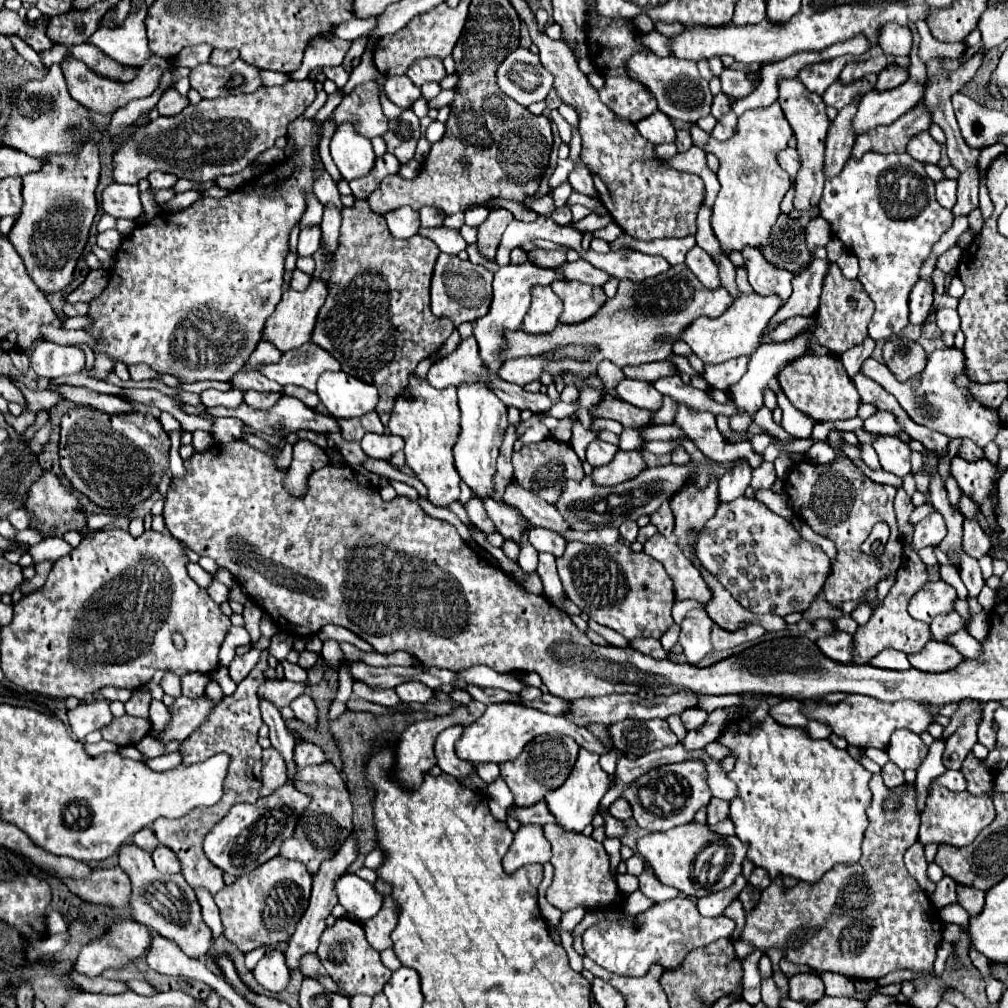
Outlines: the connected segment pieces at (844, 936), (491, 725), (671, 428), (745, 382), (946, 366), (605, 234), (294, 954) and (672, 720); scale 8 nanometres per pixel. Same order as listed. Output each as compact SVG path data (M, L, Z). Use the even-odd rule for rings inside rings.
M873 775L869 783L873 791L873 803L867 809L869 829L863 839L863 855L857 865L837 865L825 873L825 877L809 889L809 885L801 885L801 881L785 891L783 881L773 881L765 891L761 891L759 905L747 915L747 925L743 929L741 939L753 943L759 949L779 947L785 957L793 963L807 965L813 969L825 969L833 973L841 973L849 979L879 979L891 971L911 969L911 971L931 971L937 947L941 943L941 917L937 907L925 897L919 889L917 881L907 873L903 855L917 841L919 833L919 813L915 811L915 787L897 787L887 789L883 785L881 775ZM897 795L901 797L901 807L897 811L883 811L881 803L885 797Z
M495 703L489 705L487 711L469 727L465 727L461 739L455 743L455 753L459 759L469 761L471 765L479 765L479 763L505 763L505 761L513 761L519 757L519 753L523 751L523 747L535 739L537 735L543 733L559 733L559 735L569 735L573 737L583 749L603 755L609 753L611 747L603 745L603 741L599 741L589 729L585 727L577 727L571 721L565 721L563 717L555 717L555 715L547 715L541 713L537 709L519 705L519 703Z
M671 423L671 425L649 425L649 427L643 427L643 429L639 429L639 433L647 439L647 441L673 441L675 437L679 439L679 437L683 437L683 433L681 433L681 429L675 425L675 423Z
M803 333L801 337L795 337L793 341L787 341L787 343L761 345L761 347L751 355L747 373L741 377L739 383L735 383L735 385L729 389L731 395L733 395L733 401L735 401L737 409L739 409L739 413L731 417L731 429L733 429L739 437L745 435L749 423L753 421L751 415L753 415L759 407L763 407L763 389L765 389L765 385L769 383L769 379L777 377L785 365L789 365L791 361L795 361L797 357L801 357L801 355L807 351L807 345L811 343L811 339L813 339L813 333Z
M957 347L935 349L929 355L923 373L919 373L917 377L911 377L909 381L897 381L889 373L889 369L885 369L883 363L879 363L871 357L865 361L861 371L867 377L875 379L887 393L891 393L897 399L897 403L903 407L903 411L915 423L925 425L931 431L943 433L949 439L969 437L975 443L989 443L989 439L995 439L997 431L1001 429L1001 421L999 421L999 415L997 415L995 409L989 409L989 407L981 405L967 387L957 387L955 385L955 377L965 375L965 355Z
M612 220L606 227L593 231L592 236L593 238L600 238L606 241L607 243L611 243L621 233L621 227L619 227L617 223L615 223L615 221Z
M351 833L351 835L345 839L345 843L341 845L341 849L337 851L337 855L333 855L329 861L323 861L321 869L313 875L313 891L311 891L309 907L307 907L307 911L303 913L303 917L301 917L301 921L299 921L295 933L289 937L287 949L285 949L285 953L283 953L283 955L285 955L285 963L287 963L287 967L289 967L291 971L299 969L301 957L305 957L307 953L315 953L315 951L317 951L319 937L321 937L321 933L323 933L325 927L327 927L327 925L325 925L325 919L331 915L331 909L339 903L339 901L337 901L337 895L335 895L335 881L347 873L349 865L357 859L357 855L359 855L359 843L357 843L357 837Z
M673 715L673 717L667 717L667 723L669 723L669 729L677 735L677 739L679 741L683 741L683 737L687 735L687 729L683 727L683 723L681 723L681 719L679 719L679 715Z

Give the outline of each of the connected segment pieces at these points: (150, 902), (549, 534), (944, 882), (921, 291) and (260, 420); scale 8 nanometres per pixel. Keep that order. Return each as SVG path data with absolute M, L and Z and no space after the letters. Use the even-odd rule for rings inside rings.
M123 845L119 851L119 867L129 875L131 879L131 911L133 917L147 927L151 927L155 933L175 941L183 953L191 959L203 959L209 951L211 943L211 931L201 919L201 909L197 903L197 897L193 889L187 885L181 873L165 875L159 873L153 865L153 859L143 849L137 849L135 845ZM173 885L177 887L177 893L173 891Z
M529 527L529 543L541 553L553 553L555 557L561 557L561 553L565 551L565 541L563 537L559 537L557 533L553 533L551 529L541 529L541 527Z
M943 877L939 883L937 883L937 889L933 893L933 903L937 907L945 907L945 905L953 905L957 903L957 893L955 893L955 887L957 883L953 883L949 877Z
M917 281L909 291L909 323L925 323L929 307L933 305L933 285L929 281Z
M283 395L271 409L263 411L263 409L253 409L249 407L245 401L235 407L235 409L229 409L229 407L213 407L213 409L207 409L209 415L213 417L237 417L241 419L243 423L247 423L249 427L265 433L265 435L271 435L273 431L281 431L283 435L289 435L289 433L297 433L301 429L311 429L311 431L317 431L317 433L339 433L339 427L337 427L337 421L333 417L327 417L327 415L321 415L309 407L305 407L299 399L295 397L289 397L289 395Z

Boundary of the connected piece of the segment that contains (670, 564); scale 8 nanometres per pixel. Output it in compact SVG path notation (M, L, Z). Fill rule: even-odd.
M655 533L655 537L643 545L643 551L649 557L657 559L665 567L665 571L671 575L671 579L675 583L677 601L695 599L703 605L709 601L709 597L711 597L709 587L705 585L697 567L685 557L685 553L681 553L677 543L671 543L661 533Z

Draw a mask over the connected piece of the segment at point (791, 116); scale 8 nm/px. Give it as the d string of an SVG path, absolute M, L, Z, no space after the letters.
M781 79L777 83L777 87L779 87L779 105L793 129L793 135L797 139L797 153L801 157L801 169L795 177L793 205L797 211L809 211L819 205L819 199L823 193L823 183L825 183L823 163L825 163L825 137L827 137L827 129L829 129L825 103L817 93L807 91L799 79Z

